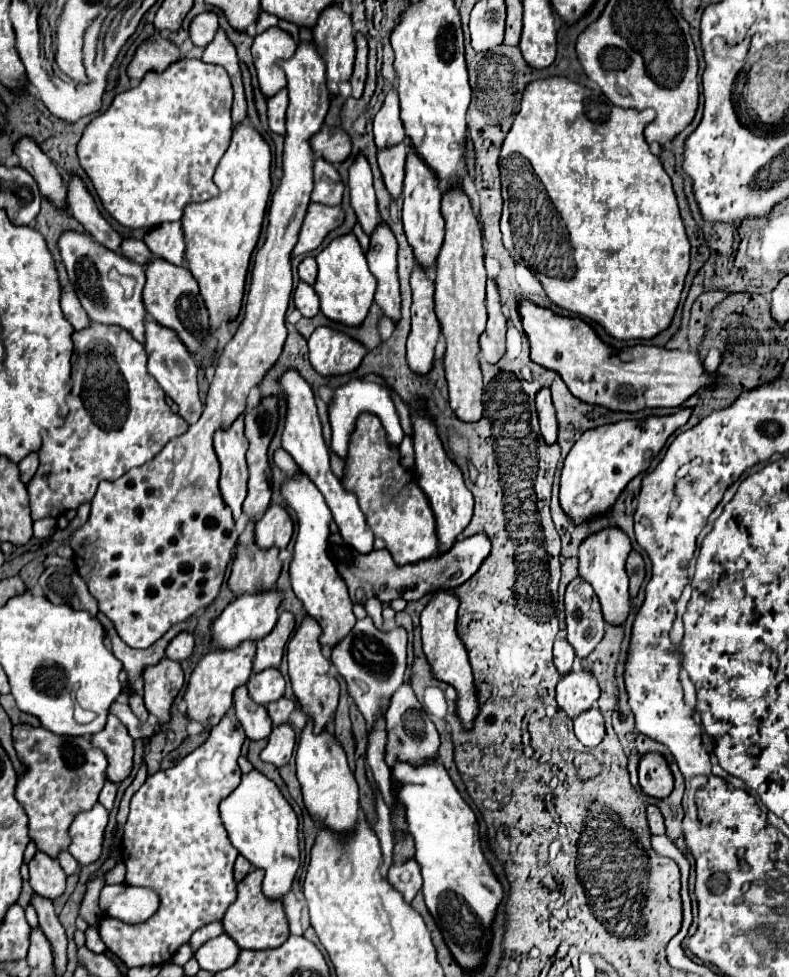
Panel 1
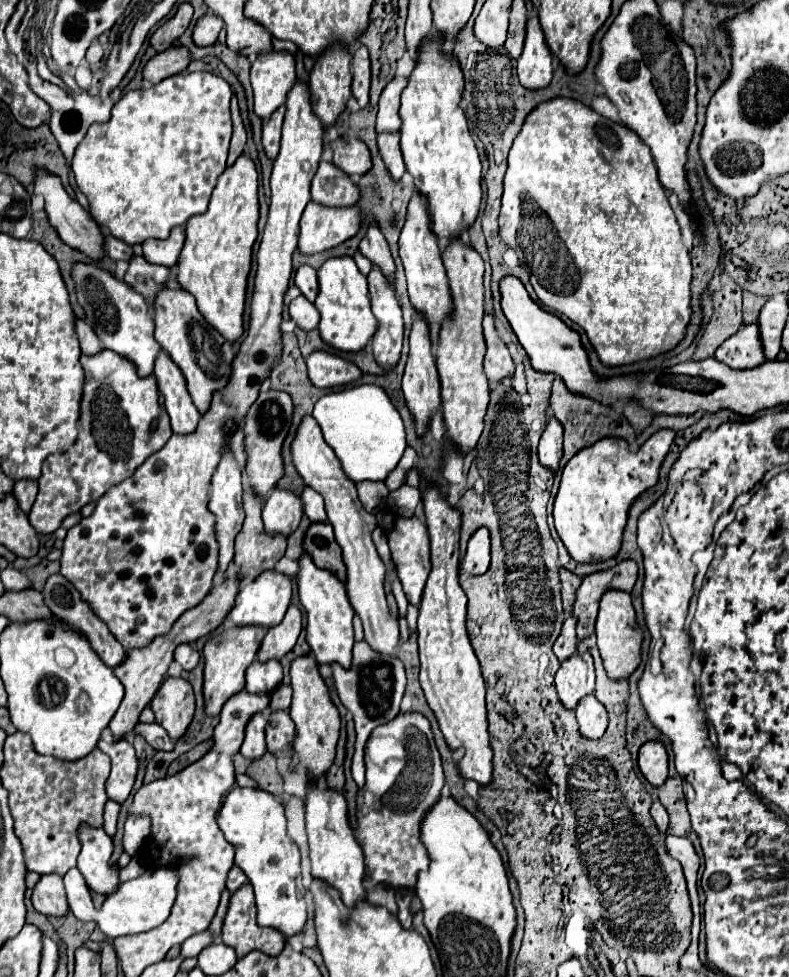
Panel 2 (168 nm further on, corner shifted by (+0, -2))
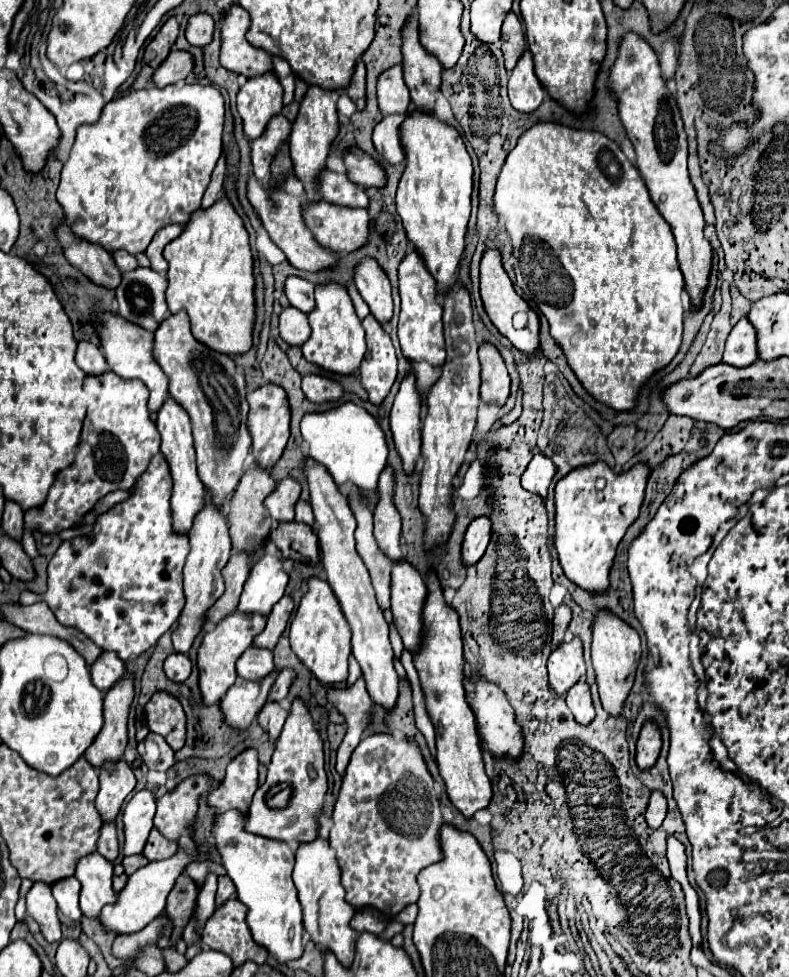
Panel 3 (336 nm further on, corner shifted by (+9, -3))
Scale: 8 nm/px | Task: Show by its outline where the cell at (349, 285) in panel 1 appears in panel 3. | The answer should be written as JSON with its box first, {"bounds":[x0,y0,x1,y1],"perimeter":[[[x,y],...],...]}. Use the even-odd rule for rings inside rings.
{"bounds":[301,281,365,375],"perimeter":[[[337,281],[317,285],[315,301],[317,301],[315,309],[309,313],[309,325],[313,331],[311,331],[311,337],[301,347],[305,359],[333,373],[341,373],[341,375],[355,373],[365,355],[365,329],[361,325],[361,319],[355,313],[355,307],[347,289]]]}

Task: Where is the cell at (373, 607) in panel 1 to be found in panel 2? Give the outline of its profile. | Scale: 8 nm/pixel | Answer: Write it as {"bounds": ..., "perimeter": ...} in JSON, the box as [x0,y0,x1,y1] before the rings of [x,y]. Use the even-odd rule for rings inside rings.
{"bounds":[292,416,400,656],"perimeter":[[[306,416],[306,420],[302,420],[298,428],[298,434],[292,442],[292,458],[294,458],[294,466],[298,474],[304,478],[304,484],[314,488],[324,498],[328,522],[334,528],[336,542],[342,548],[342,558],[346,564],[348,600],[354,612],[362,620],[364,640],[370,644],[374,652],[394,656],[396,646],[400,642],[400,634],[398,634],[398,620],[390,614],[384,586],[382,586],[384,576],[386,576],[386,566],[380,560],[374,548],[374,542],[372,542],[372,530],[376,528],[376,516],[362,508],[358,494],[356,494],[356,484],[342,472],[338,458],[334,456],[334,452],[330,452],[330,446],[326,444],[326,440],[322,440],[322,432],[318,432],[318,424],[314,424],[312,416]]]}

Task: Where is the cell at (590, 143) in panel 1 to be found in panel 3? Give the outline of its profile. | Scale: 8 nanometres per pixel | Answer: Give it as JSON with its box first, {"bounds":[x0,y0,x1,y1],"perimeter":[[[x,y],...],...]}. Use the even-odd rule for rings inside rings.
{"bounds":[493,121,683,411],"perimeter":[[[541,121],[539,125],[533,125],[527,129],[519,139],[515,149],[505,159],[505,165],[497,179],[497,189],[493,197],[493,211],[499,219],[505,221],[505,231],[509,233],[511,245],[513,245],[513,257],[517,263],[513,265],[517,275],[517,285],[521,291],[535,303],[535,307],[549,319],[551,335],[553,339],[563,347],[567,361],[571,369],[575,371],[577,379],[583,383],[583,387],[601,403],[617,409],[627,411],[633,409],[633,401],[639,393],[639,387],[661,367],[671,363],[675,353],[681,345],[681,333],[683,333],[683,273],[679,269],[675,241],[669,223],[659,215],[657,207],[653,205],[645,183],[641,181],[641,175],[637,167],[625,157],[621,147],[605,137],[599,131],[579,131],[565,127],[561,123],[549,123]]]}

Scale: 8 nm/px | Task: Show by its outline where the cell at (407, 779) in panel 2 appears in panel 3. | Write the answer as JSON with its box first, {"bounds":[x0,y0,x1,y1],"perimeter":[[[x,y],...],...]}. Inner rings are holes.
{"bounds":[329,733,443,917],"perimeter":[[[375,733],[375,735],[369,735],[367,739],[363,739],[363,741],[357,745],[357,749],[353,751],[351,763],[349,763],[347,773],[345,773],[345,777],[343,777],[341,791],[339,791],[339,797],[337,797],[337,803],[335,803],[335,811],[333,811],[333,829],[331,829],[331,833],[329,833],[329,843],[331,843],[331,847],[335,849],[337,859],[339,859],[339,865],[341,865],[341,883],[343,883],[343,887],[345,887],[345,891],[347,891],[347,897],[345,897],[345,899],[347,899],[353,907],[357,907],[357,909],[359,909],[359,907],[367,907],[367,905],[377,907],[377,909],[379,909],[381,913],[385,913],[387,917],[395,917],[405,905],[415,903],[417,897],[419,897],[419,885],[417,885],[417,881],[415,881],[417,873],[419,873],[423,867],[427,867],[427,865],[431,865],[431,863],[437,863],[437,861],[441,859],[441,847],[439,847],[439,839],[437,839],[437,833],[439,833],[441,823],[443,823],[443,817],[441,817],[441,811],[439,811],[439,799],[437,799],[435,791],[433,791],[433,777],[431,777],[431,773],[429,773],[429,769],[427,769],[427,763],[425,763],[425,759],[423,759],[423,755],[421,755],[421,749],[419,749],[417,741],[415,741],[415,739],[399,739],[399,741],[397,741],[391,733]],[[377,747],[385,747],[385,749],[387,749],[385,759],[383,759],[381,763],[377,763],[377,761],[367,761],[367,755],[369,755],[373,749],[377,749]]]}

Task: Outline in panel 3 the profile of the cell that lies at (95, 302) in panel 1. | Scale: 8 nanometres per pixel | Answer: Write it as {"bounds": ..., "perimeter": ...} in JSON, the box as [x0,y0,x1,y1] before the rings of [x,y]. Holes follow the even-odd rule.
{"bounds":[91,303,167,411],"perimeter":[[[95,303],[95,313],[91,315],[91,325],[101,341],[101,349],[107,359],[109,369],[123,379],[141,379],[149,389],[149,411],[159,411],[159,407],[167,395],[167,377],[151,353],[153,333],[141,329],[139,325],[133,325],[131,321],[125,321],[125,317],[121,317],[119,313],[101,311],[99,307],[101,305]]]}

